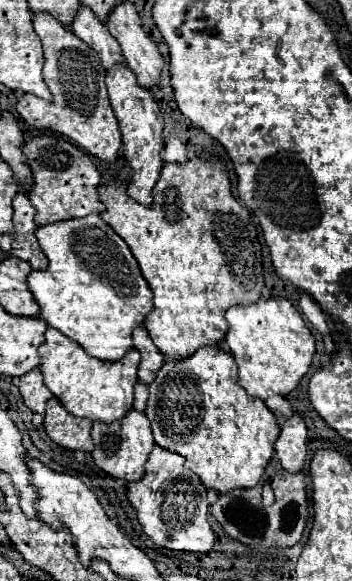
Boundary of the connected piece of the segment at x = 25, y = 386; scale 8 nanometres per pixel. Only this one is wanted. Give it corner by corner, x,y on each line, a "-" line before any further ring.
33,369
25,375
19,377
19,391
23,397
23,403
33,411
33,413
45,413
45,403
51,399
51,391
41,381
41,371

